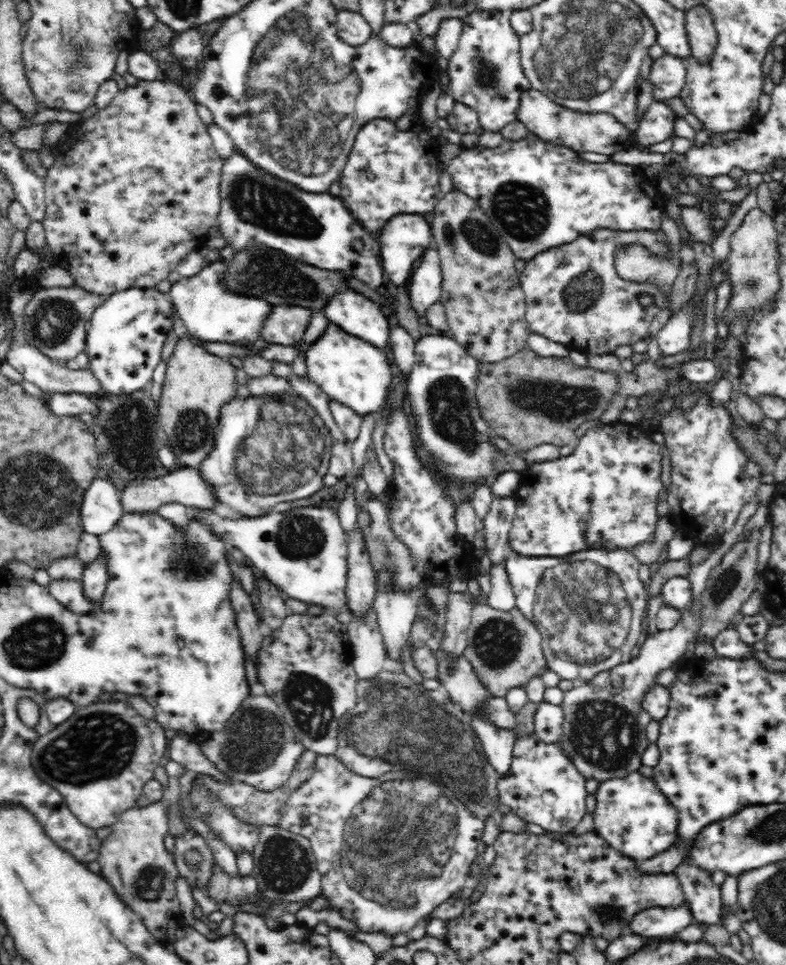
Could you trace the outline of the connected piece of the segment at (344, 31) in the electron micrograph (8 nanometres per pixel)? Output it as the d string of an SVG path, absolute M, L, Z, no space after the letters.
M338 10L334 25L341 40L352 46L364 44L373 33L372 27L359 11Z

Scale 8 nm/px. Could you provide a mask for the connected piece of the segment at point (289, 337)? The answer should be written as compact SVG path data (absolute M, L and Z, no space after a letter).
M273 306L273 311L262 326L262 340L266 343L293 346L303 342L310 326L313 311L300 306Z

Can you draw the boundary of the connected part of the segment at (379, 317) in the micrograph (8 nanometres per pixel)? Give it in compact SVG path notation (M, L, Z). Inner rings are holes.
M336 292L323 313L347 334L388 351L391 328L388 313L379 303L356 292Z

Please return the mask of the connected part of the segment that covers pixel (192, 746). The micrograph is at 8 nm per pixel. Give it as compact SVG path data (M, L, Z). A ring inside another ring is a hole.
M177 731L175 737L171 740L169 758L185 766L186 770L216 777L224 783L232 783L232 780L229 780L221 770L213 766L212 762L204 756L199 745L191 741L189 736L181 731Z

